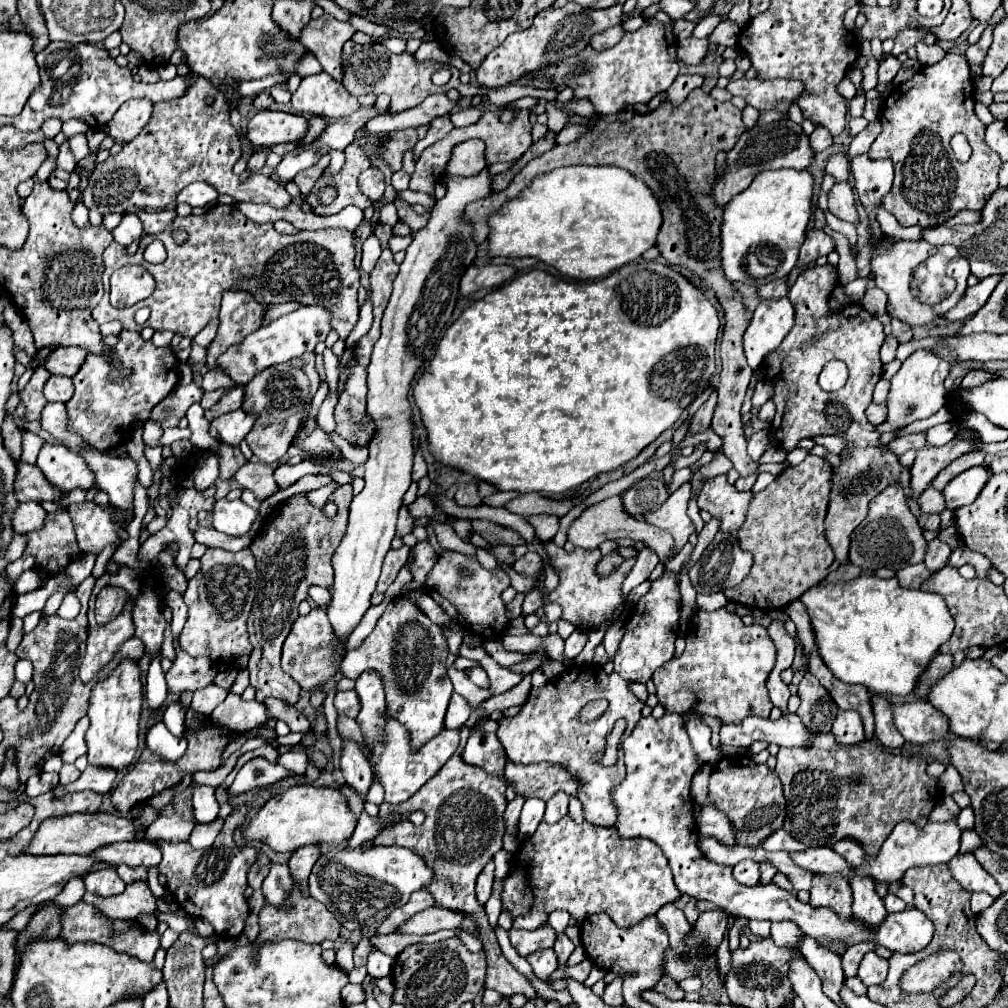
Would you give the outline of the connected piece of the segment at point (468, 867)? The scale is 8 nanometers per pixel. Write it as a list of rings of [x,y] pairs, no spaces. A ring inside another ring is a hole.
[[[460,755],[448,759],[448,763],[440,769],[416,797],[404,801],[404,805],[380,805],[380,815],[386,817],[390,811],[400,811],[402,815],[410,815],[414,811],[422,811],[426,821],[416,827],[408,819],[394,823],[381,833],[374,841],[374,845],[406,847],[420,855],[428,867],[434,871],[434,879],[426,885],[426,891],[434,897],[434,907],[458,911],[462,915],[470,915],[476,921],[480,941],[484,945],[484,953],[488,959],[488,973],[486,973],[486,989],[494,989],[500,995],[514,995],[522,993],[528,999],[536,997],[534,987],[530,981],[520,975],[512,963],[502,955],[498,939],[488,923],[484,907],[476,901],[474,883],[484,865],[494,857],[496,851],[502,849],[502,833],[504,833],[504,809],[506,809],[506,779],[486,773],[482,767],[466,765]]]

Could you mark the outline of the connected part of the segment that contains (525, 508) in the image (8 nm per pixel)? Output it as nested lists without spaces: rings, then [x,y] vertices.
[[[538,493],[520,495],[520,497],[516,497],[516,499],[512,499],[512,501],[508,501],[504,505],[504,509],[508,509],[510,513],[522,515],[522,517],[540,515],[540,513],[552,513],[552,515],[564,517],[570,507],[572,507],[572,501],[566,501],[566,499],[560,499],[560,501],[546,499],[546,497],[540,497]]]

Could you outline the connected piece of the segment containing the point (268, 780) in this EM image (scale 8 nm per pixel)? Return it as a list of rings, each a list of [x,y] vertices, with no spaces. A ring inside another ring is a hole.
[[[258,757],[254,761],[248,761],[236,775],[234,783],[228,789],[228,801],[232,801],[234,797],[240,797],[252,789],[260,789],[260,787],[268,787],[274,785],[278,781],[284,781],[288,777],[294,777],[294,771],[288,771],[282,765],[272,765],[266,759]]]

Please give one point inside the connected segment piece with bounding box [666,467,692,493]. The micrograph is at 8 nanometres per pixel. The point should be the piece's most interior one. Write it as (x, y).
(683, 475)

